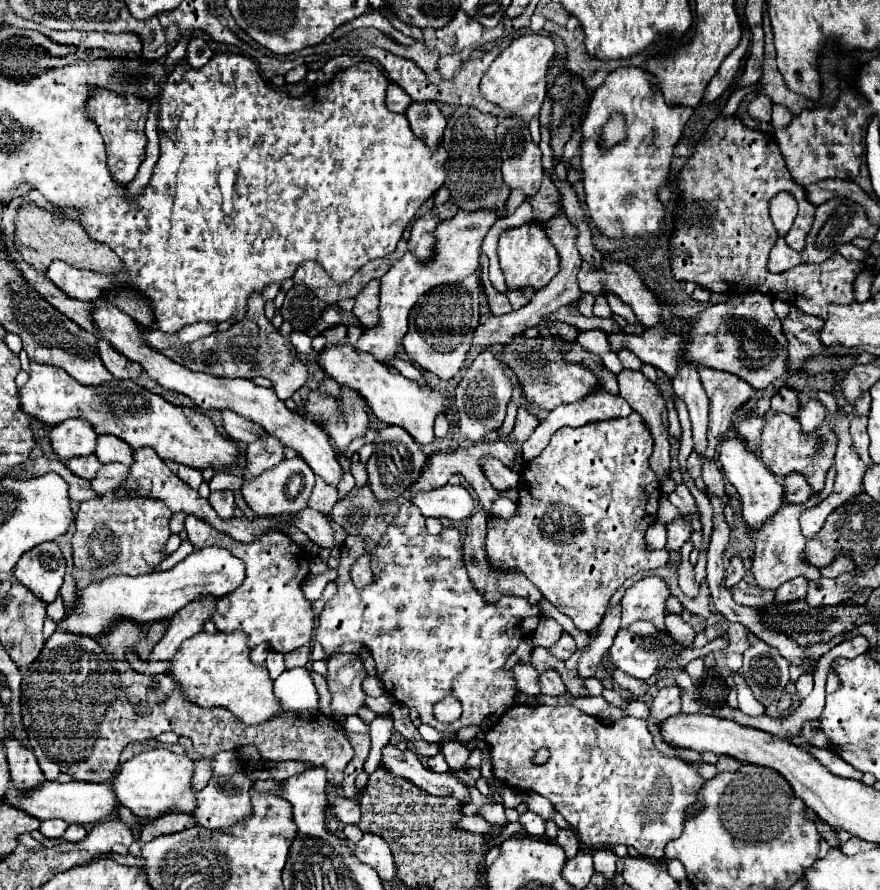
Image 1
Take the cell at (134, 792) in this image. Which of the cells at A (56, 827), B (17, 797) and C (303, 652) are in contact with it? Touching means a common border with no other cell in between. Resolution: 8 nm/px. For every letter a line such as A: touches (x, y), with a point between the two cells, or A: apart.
A: apart
B: touches (114, 790)
C: apart

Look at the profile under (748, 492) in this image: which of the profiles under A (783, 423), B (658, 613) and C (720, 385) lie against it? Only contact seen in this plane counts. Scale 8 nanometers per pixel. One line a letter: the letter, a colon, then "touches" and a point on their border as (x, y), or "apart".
A: touches (767, 468)
B: apart
C: touches (719, 449)

